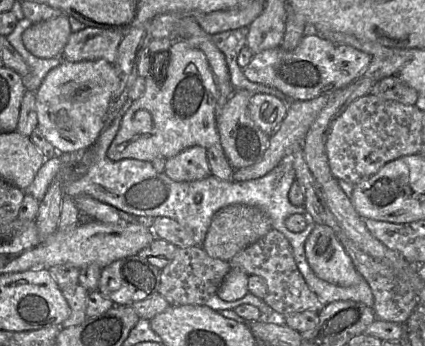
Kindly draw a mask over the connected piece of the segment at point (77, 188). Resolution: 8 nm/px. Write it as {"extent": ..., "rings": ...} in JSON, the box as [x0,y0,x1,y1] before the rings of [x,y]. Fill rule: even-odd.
{"extent":[24,99,373,307],"rings":[[[128,99],[111,124],[104,128],[91,149],[92,162],[84,174],[75,178],[72,177],[72,169],[80,163],[82,153],[59,153],[51,159],[45,160],[33,182],[24,190],[25,194],[29,194],[40,201],[49,185],[59,175],[63,181],[63,194],[70,198],[74,199],[79,195],[86,194],[139,218],[162,217],[173,219],[193,232],[194,240],[198,246],[201,246],[212,218],[219,209],[231,204],[255,206],[268,215],[272,228],[281,232],[288,240],[296,265],[306,284],[324,305],[335,301],[351,300],[373,307],[373,293],[364,278],[356,285],[345,287],[322,280],[313,272],[306,259],[304,246],[308,236],[314,229],[314,223],[309,222],[305,229],[298,233],[291,232],[285,226],[285,219],[289,216],[305,214],[303,205],[293,205],[288,199],[288,192],[295,180],[292,153],[291,157],[285,157],[266,175],[255,180],[243,182],[226,181],[209,175],[201,180],[176,182],[165,173],[157,172],[151,162],[136,159],[112,161],[107,156],[109,146],[120,128],[121,119],[132,103],[133,101]]]}

